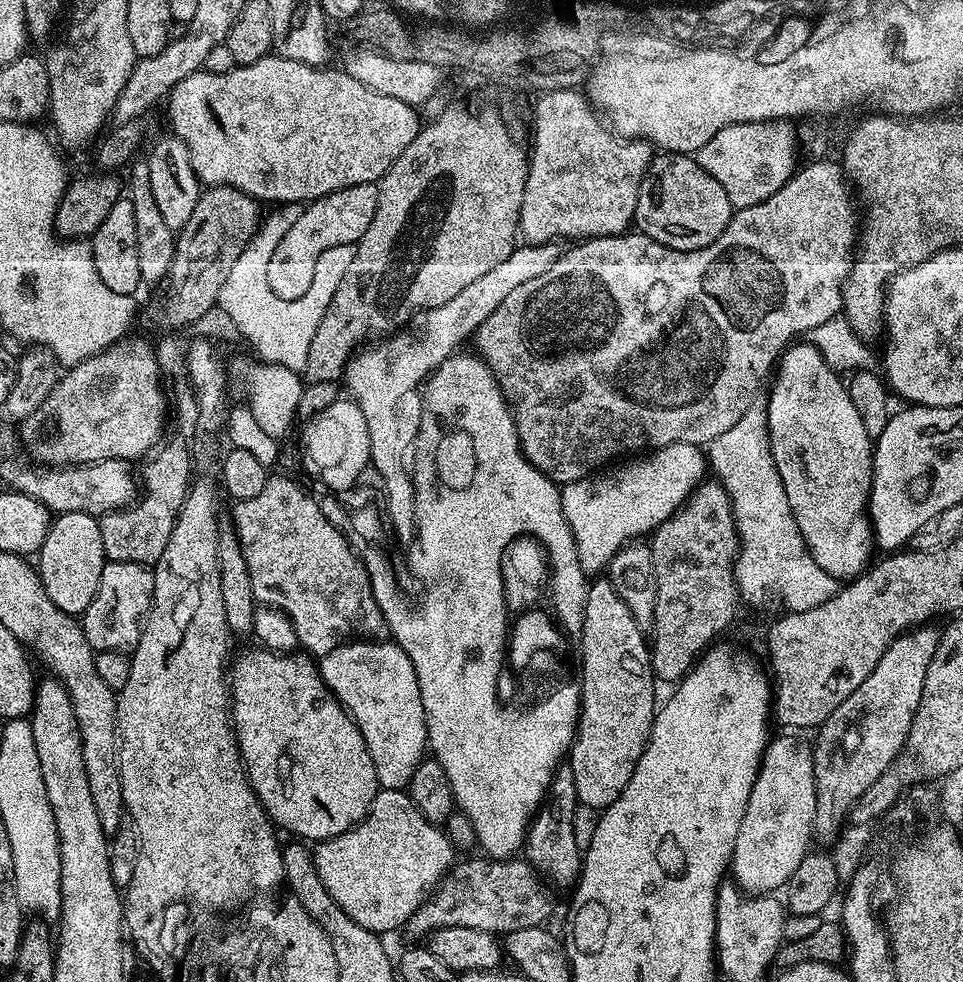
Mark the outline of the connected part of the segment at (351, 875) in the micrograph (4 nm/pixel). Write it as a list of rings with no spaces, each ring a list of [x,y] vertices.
[[[380,788],[360,823],[329,840],[321,840],[312,852],[322,886],[366,930],[377,934],[403,929],[421,904],[458,860],[457,849],[443,827],[432,824],[414,806],[407,791]]]

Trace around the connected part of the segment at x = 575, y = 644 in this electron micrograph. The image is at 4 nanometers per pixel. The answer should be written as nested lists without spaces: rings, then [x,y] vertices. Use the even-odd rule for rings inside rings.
[[[465,350],[457,351],[446,362],[442,362],[442,366],[438,370],[434,370],[432,375],[428,377],[422,389],[424,398],[423,423],[416,434],[414,443],[414,456],[416,454],[416,468],[414,464],[416,501],[420,509],[420,518],[426,518],[426,520],[432,524],[432,526],[426,530],[426,536],[428,536],[428,538],[434,538],[434,544],[444,548],[444,552],[442,552],[442,574],[444,574],[444,582],[442,582],[440,588],[424,588],[419,593],[421,595],[420,601],[418,601],[417,604],[416,601],[409,603],[408,611],[406,611],[404,618],[398,621],[398,626],[400,626],[400,630],[404,632],[404,638],[406,638],[408,642],[416,644],[416,648],[412,648],[412,653],[408,657],[410,658],[410,662],[414,662],[416,673],[418,674],[418,686],[422,694],[422,710],[424,711],[426,726],[428,727],[428,748],[430,749],[431,755],[442,766],[442,770],[446,770],[446,778],[450,778],[452,799],[455,807],[459,809],[459,811],[464,812],[466,816],[470,818],[470,822],[474,822],[474,834],[476,835],[477,845],[479,845],[481,849],[485,848],[485,850],[488,851],[485,853],[487,853],[491,859],[507,860],[515,857],[517,853],[523,849],[524,838],[528,834],[528,825],[541,804],[543,804],[545,796],[548,795],[548,787],[552,785],[553,775],[556,769],[561,767],[563,760],[560,759],[562,759],[563,756],[565,759],[565,757],[569,755],[572,741],[576,738],[576,723],[580,721],[580,635],[582,634],[582,618],[584,617],[584,603],[588,597],[589,581],[586,579],[586,574],[578,562],[576,543],[572,537],[570,526],[564,517],[562,498],[560,497],[561,485],[553,482],[546,474],[542,474],[542,470],[535,468],[532,463],[526,459],[524,451],[520,448],[516,420],[512,417],[512,409],[508,407],[508,399],[506,399],[504,392],[500,389],[500,383],[497,382],[496,375],[488,368],[488,363],[480,359],[479,355],[473,354],[471,351],[469,351],[470,353],[464,351]],[[516,532],[536,532],[536,536],[544,536],[544,540],[548,540],[548,548],[552,548],[552,560],[556,560],[556,602],[528,602],[528,604],[518,606],[518,608],[510,608],[510,606],[508,606],[508,602],[506,602],[506,598],[504,598],[504,588],[502,588],[502,566],[498,564],[498,560],[500,560],[500,548],[504,548],[504,544],[508,544],[508,536],[516,536]]]

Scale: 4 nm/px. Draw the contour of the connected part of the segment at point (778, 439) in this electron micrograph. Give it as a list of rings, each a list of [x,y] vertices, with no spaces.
[[[804,342],[784,349],[770,380],[772,393],[766,398],[770,448],[814,561],[837,582],[847,582],[874,560],[872,521],[867,513],[874,440],[862,426],[858,406],[850,402],[845,381],[826,364],[815,343],[800,343]]]

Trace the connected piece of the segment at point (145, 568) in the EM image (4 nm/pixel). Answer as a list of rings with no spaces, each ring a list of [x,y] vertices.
[[[108,560],[98,582],[98,594],[82,613],[82,627],[86,642],[93,652],[123,652],[130,654],[138,646],[144,617],[152,608],[154,594],[153,569],[146,564]]]

